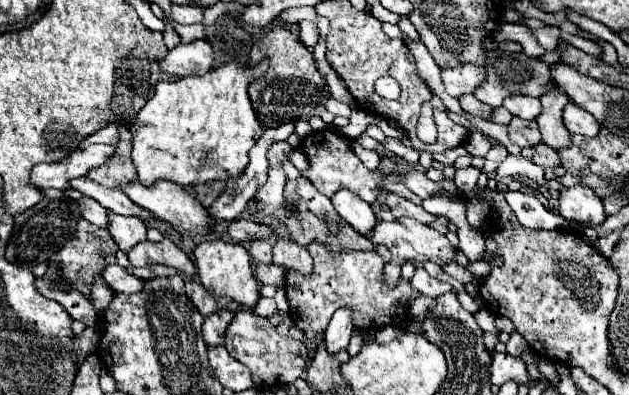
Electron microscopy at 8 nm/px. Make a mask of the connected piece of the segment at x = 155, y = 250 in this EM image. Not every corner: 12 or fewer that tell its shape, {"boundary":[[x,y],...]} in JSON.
{"boundary":[[168,238],[128,252],[132,266],[166,264],[194,274],[190,258]]}

